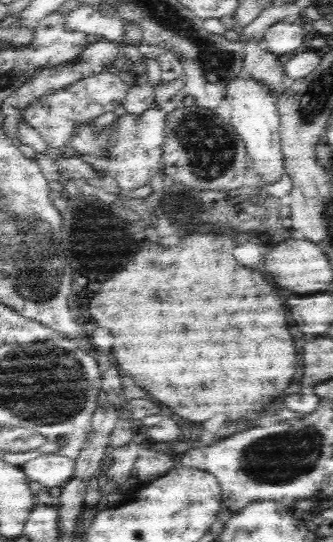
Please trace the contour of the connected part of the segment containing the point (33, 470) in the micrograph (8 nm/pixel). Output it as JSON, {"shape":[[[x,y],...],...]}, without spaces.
{"shape":[[[46,453],[45,456],[39,456],[30,460],[29,464],[25,464],[25,474],[47,488],[63,486],[73,478],[75,462],[73,458]]]}

